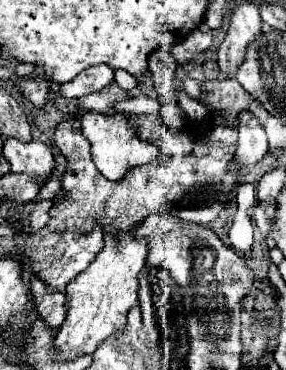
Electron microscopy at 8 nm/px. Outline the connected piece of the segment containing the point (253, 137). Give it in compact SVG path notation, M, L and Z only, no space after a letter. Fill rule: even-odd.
M240 112L238 116L238 148L236 158L232 160L232 166L248 166L252 168L268 150L266 132L260 126L260 122L250 112Z

